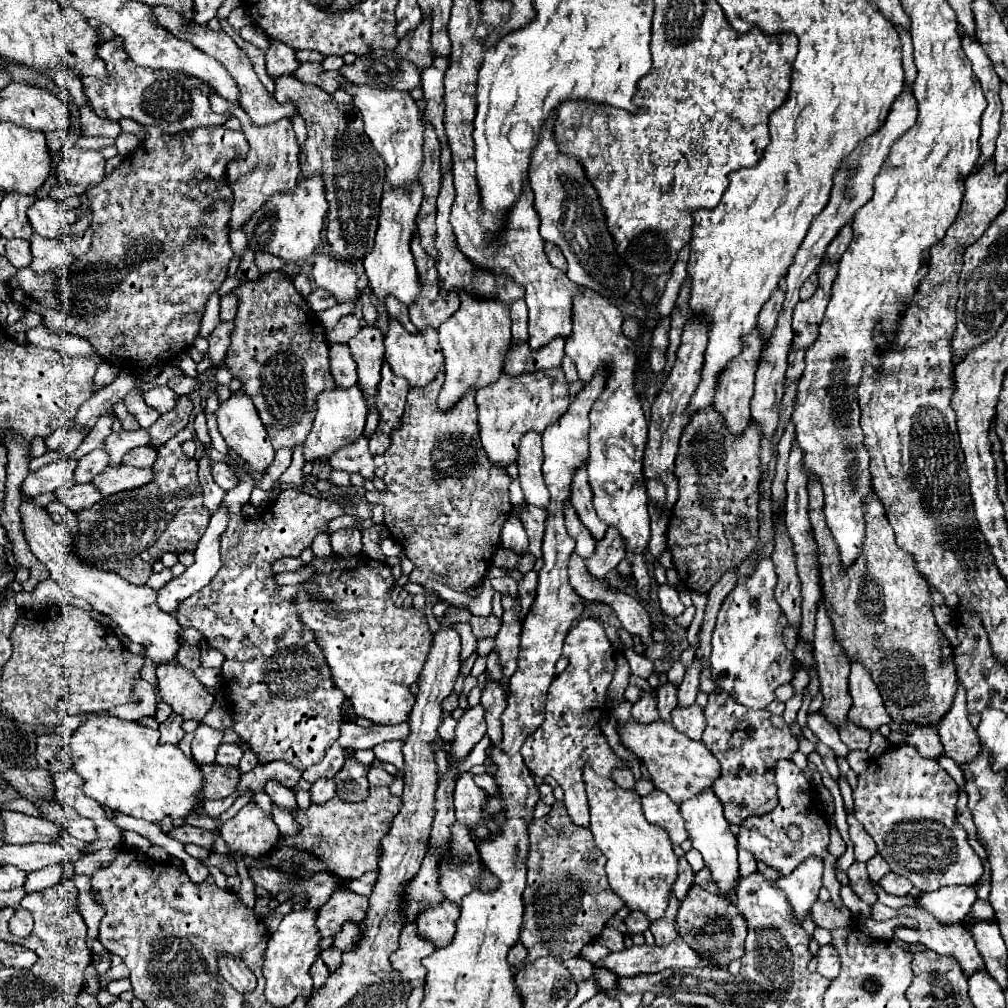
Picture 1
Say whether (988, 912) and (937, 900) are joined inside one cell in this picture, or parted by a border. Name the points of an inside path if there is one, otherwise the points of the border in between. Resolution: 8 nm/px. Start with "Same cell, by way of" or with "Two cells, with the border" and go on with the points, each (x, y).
Two cells, with the border (969, 914), (977, 899)

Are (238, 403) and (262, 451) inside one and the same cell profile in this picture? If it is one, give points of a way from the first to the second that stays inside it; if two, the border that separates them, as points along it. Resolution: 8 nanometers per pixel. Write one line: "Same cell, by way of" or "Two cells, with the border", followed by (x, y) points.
Same cell, by way of (255, 445)

